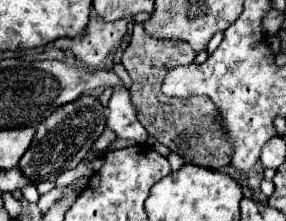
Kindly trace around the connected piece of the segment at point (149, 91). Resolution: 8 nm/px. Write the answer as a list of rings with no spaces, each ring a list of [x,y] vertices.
[[[134,24],[132,42],[122,56],[122,64],[132,78],[130,96],[138,108],[138,118],[146,132],[154,136],[160,144],[168,146],[172,152],[184,156],[190,164],[198,164],[210,170],[228,166],[232,160],[232,144],[224,136],[224,130],[218,122],[218,110],[206,96],[194,98],[168,98],[162,94],[162,80],[168,68],[194,62],[196,52],[182,40],[162,40],[152,38],[142,24]]]

